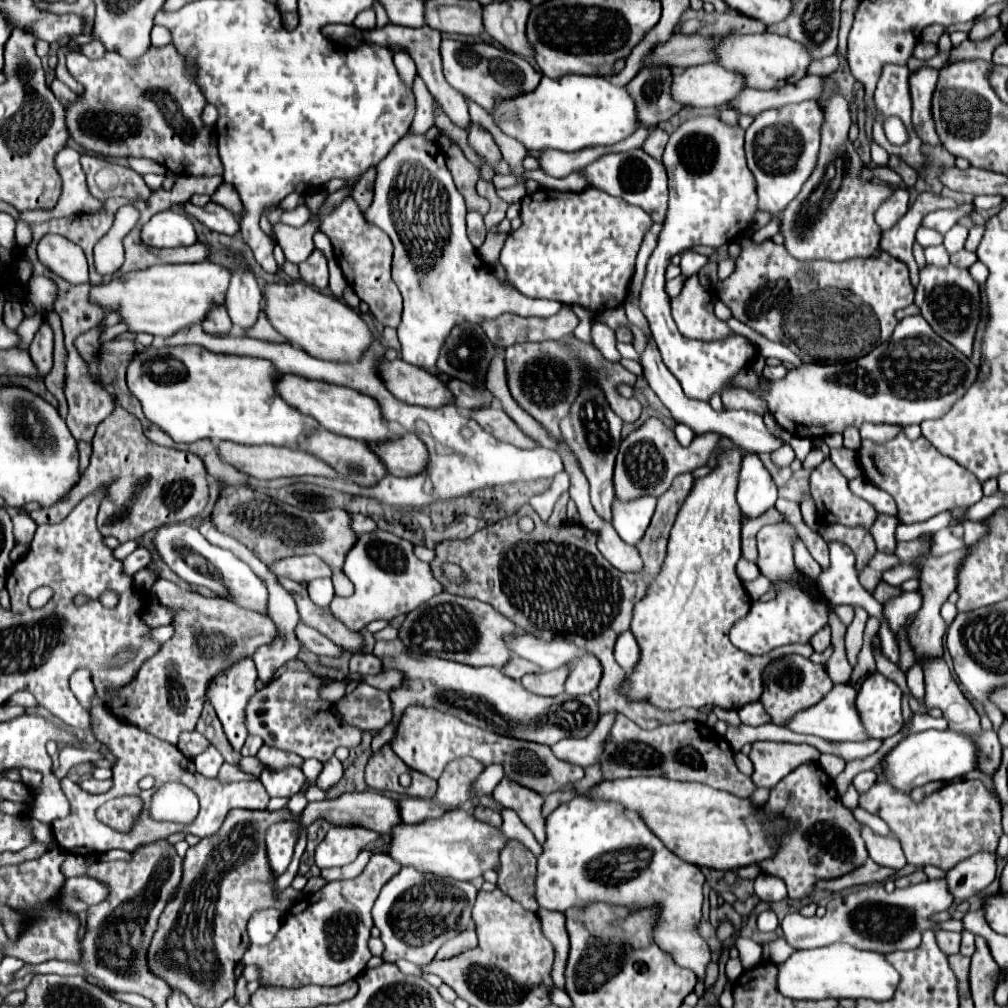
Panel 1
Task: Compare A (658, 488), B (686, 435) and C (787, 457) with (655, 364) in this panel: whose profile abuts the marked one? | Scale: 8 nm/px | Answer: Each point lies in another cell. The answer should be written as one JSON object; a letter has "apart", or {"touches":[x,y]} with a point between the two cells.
{"A":{"touches":[710,431]},"B":{"touches":[688,426]},"C":{"touches":[778,448]}}

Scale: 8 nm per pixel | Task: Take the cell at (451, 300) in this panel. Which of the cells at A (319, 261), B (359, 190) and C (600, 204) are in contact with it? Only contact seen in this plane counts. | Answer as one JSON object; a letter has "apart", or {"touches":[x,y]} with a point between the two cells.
{"A":"apart","B":{"touches":[373,189]},"C":{"touches":[532,297]}}

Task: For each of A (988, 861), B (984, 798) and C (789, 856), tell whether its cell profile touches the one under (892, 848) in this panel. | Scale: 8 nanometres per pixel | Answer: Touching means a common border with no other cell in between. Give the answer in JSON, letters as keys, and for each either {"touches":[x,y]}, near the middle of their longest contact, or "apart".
{"A":"apart","B":{"touches":[900,846]},"C":{"touches":[863,841]}}

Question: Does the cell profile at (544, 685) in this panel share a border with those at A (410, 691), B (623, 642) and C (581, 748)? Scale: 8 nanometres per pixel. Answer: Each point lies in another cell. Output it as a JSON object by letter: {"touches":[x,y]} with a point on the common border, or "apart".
{"A":{"touches":[537,694]},"B":"apart","C":"apart"}

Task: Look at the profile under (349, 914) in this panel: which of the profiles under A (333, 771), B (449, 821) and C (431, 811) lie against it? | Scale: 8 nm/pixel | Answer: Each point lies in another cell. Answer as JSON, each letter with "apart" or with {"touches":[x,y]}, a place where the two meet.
{"A":"apart","B":{"touches":[394,859]},"C":"apart"}

